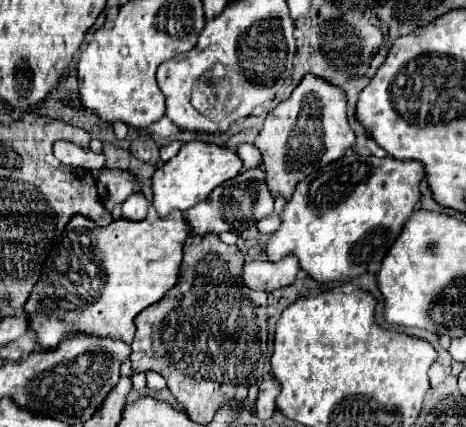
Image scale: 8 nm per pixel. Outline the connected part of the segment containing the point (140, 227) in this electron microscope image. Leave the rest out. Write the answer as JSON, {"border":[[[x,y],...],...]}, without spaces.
{"border":[[[149,201],[149,213],[143,221],[131,221],[119,217],[107,227],[97,227],[93,219],[83,215],[73,215],[65,225],[65,231],[47,261],[43,263],[41,277],[29,303],[23,311],[29,311],[31,327],[37,333],[37,343],[41,349],[53,349],[67,333],[91,333],[101,337],[121,337],[131,343],[135,335],[135,317],[149,305],[161,301],[169,289],[175,287],[179,277],[179,265],[183,257],[183,245],[191,235],[189,223],[179,211],[171,211],[167,217],[159,217]]]}

